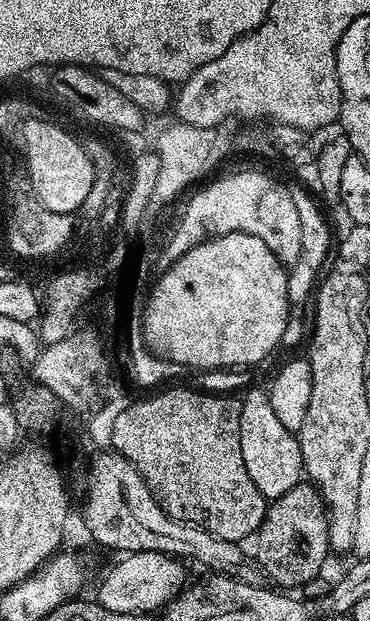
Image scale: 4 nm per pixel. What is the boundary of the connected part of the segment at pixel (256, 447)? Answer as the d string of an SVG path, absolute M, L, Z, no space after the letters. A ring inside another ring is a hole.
M263 388L250 390L240 401L240 442L246 475L254 479L254 487L258 487L264 498L281 497L286 495L286 491L301 484L304 463L298 436L293 430L282 427L282 422L274 407L270 407L270 399Z

